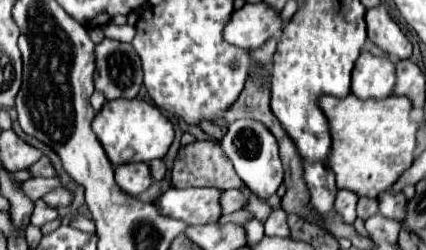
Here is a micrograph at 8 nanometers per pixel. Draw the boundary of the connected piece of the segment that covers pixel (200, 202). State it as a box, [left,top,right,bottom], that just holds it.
[161,188,221,224]

